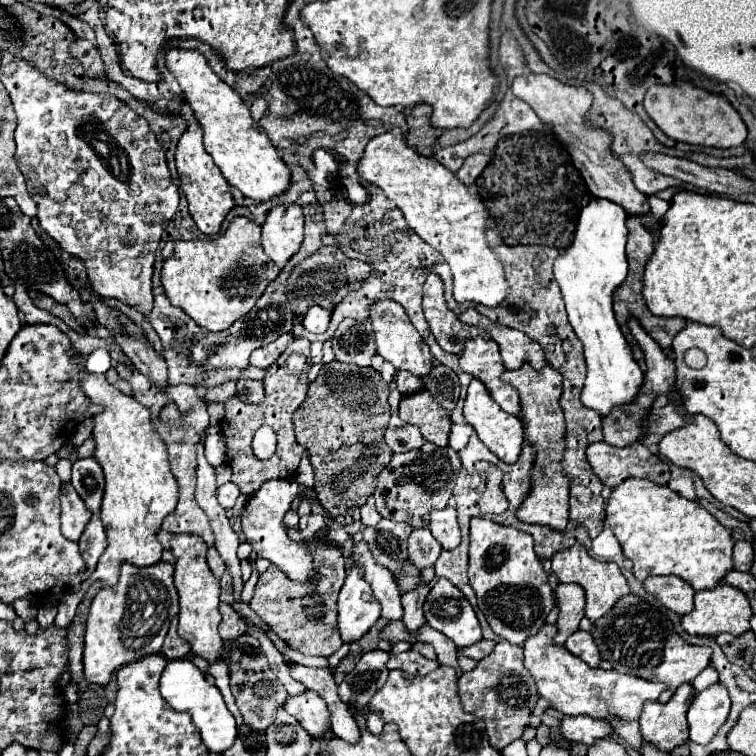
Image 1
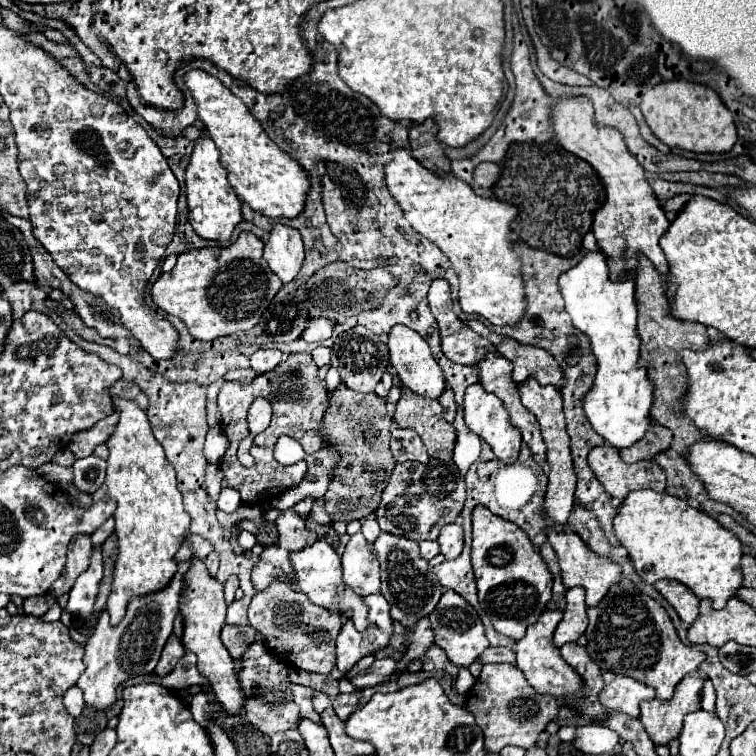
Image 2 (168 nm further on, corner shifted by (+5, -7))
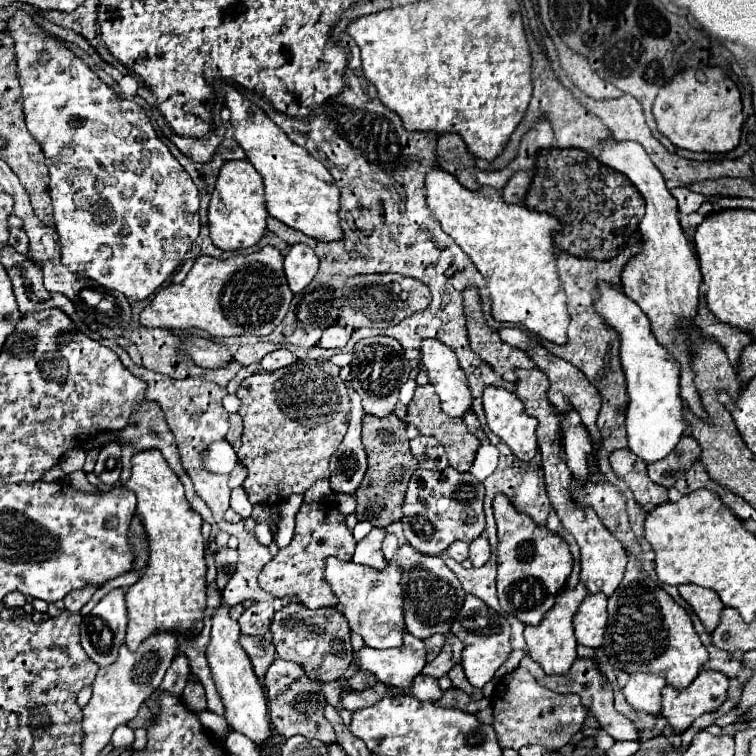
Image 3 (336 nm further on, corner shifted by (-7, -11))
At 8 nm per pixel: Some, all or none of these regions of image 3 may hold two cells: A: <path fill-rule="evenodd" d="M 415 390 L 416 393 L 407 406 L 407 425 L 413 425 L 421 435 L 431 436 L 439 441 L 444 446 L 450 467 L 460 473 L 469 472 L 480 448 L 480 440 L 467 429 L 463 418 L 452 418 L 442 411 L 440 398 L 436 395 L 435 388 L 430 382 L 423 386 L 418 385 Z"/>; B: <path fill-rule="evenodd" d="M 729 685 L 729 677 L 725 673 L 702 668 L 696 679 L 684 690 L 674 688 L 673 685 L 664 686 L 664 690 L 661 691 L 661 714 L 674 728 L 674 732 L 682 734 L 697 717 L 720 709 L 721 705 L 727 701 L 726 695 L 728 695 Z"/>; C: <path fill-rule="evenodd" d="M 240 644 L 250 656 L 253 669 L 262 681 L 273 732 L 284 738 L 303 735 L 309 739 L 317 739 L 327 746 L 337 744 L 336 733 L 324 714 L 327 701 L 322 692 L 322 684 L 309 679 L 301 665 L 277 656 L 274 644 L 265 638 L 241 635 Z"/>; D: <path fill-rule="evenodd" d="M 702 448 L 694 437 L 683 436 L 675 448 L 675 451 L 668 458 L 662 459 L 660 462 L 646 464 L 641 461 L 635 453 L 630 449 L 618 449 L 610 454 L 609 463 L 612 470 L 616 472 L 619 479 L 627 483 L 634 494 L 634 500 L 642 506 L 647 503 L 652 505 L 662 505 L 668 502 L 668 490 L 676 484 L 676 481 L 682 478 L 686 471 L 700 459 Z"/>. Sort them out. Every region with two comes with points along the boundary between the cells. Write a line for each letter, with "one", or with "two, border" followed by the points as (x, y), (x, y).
A: one
B: one
C: two, border (276, 655), (265, 671), (262, 680)
D: two, border (647, 464), (647, 475), (657, 484), (668, 489)

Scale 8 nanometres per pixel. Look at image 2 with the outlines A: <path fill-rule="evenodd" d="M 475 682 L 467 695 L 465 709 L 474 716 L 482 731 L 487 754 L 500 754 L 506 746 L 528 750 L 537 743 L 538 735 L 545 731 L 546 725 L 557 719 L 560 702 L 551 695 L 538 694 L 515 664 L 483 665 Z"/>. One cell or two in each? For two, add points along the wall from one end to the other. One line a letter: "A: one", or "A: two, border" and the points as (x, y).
A: one

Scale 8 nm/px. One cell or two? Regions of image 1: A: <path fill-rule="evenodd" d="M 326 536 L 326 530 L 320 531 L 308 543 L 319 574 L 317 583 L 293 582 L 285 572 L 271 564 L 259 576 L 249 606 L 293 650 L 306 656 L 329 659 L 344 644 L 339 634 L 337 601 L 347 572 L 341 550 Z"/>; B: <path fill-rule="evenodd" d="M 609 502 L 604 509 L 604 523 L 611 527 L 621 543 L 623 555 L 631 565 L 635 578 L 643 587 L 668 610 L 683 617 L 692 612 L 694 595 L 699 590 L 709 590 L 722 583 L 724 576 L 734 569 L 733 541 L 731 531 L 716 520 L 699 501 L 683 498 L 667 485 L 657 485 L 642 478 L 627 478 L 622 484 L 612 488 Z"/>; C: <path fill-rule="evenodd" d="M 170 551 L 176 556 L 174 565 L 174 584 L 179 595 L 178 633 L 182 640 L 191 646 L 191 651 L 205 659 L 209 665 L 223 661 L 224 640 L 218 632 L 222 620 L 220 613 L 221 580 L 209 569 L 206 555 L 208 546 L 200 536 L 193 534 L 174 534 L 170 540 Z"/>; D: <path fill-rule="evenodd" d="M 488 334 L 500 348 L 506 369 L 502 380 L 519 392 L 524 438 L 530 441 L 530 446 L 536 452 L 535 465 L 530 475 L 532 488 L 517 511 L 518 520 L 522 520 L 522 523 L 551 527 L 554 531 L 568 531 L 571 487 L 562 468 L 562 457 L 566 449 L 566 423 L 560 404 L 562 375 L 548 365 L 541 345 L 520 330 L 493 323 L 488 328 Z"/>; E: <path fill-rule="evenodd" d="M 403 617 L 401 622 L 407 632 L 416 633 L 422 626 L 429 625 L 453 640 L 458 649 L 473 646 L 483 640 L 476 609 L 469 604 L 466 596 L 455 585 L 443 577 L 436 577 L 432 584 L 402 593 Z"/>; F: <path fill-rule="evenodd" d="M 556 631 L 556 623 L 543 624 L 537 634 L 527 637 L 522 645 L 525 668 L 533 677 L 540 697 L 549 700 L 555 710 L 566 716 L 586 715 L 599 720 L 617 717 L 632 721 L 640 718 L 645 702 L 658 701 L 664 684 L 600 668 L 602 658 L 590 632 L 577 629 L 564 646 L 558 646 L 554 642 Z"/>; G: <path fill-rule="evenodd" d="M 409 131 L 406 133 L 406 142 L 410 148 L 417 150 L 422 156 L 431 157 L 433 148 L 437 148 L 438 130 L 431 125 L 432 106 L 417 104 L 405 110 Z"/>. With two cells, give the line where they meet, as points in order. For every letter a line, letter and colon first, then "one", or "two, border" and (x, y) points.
A: one
B: two, border (643, 582), (651, 575), (672, 574), (684, 579), (695, 591)
C: one
D: two, border (547, 365), (536, 369), (528, 363), (523, 363), (516, 369), (506, 370)
E: two, border (430, 586), (422, 605), (427, 624)
F: two, border (563, 647), (580, 657), (591, 667), (599, 668)
G: one

